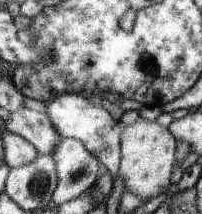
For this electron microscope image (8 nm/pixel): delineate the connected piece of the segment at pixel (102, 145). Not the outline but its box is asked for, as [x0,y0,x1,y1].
[45,94,124,178]

